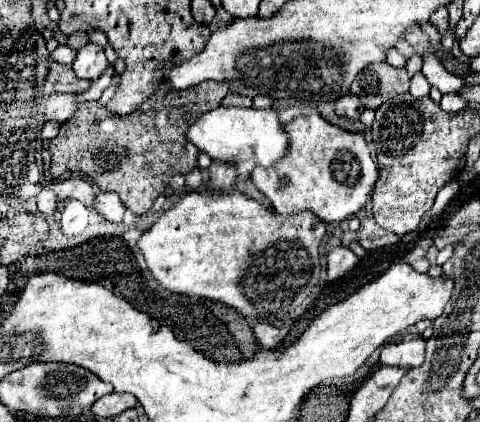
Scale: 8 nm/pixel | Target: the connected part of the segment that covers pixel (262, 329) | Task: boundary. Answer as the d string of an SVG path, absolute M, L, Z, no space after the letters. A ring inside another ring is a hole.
M294 320L293 323L282 328L276 328L276 326L266 324L266 322L256 324L256 326L254 326L254 334L256 334L258 344L260 344L262 348L266 348L266 350L274 350L274 348L286 338L290 330L293 329L295 322L297 322L297 320Z

